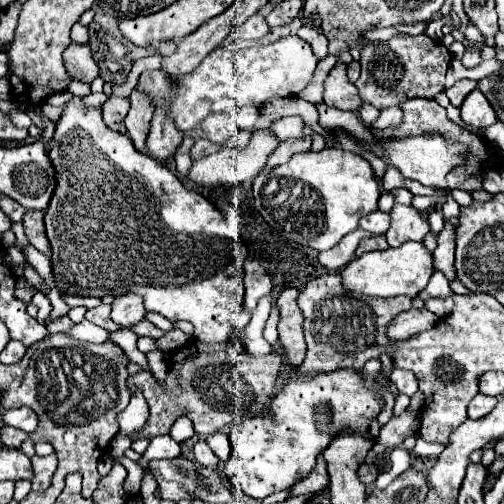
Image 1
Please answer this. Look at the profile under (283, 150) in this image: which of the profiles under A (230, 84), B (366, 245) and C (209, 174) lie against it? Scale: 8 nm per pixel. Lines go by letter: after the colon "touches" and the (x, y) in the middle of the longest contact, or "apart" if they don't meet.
A: apart
B: apart
C: touches (268, 157)

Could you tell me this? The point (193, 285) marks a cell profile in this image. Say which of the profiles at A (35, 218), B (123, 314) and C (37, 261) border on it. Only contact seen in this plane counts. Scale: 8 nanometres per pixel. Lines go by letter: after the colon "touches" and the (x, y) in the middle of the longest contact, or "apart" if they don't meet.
A: touches (45, 232)
B: touches (137, 295)
C: touches (51, 270)

